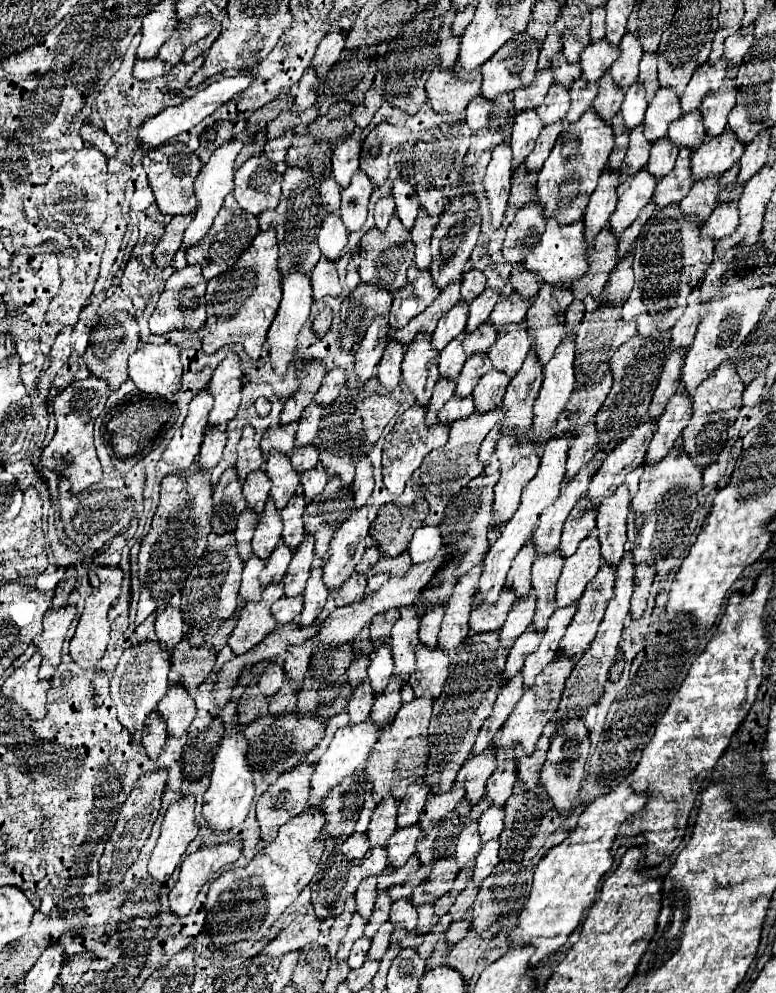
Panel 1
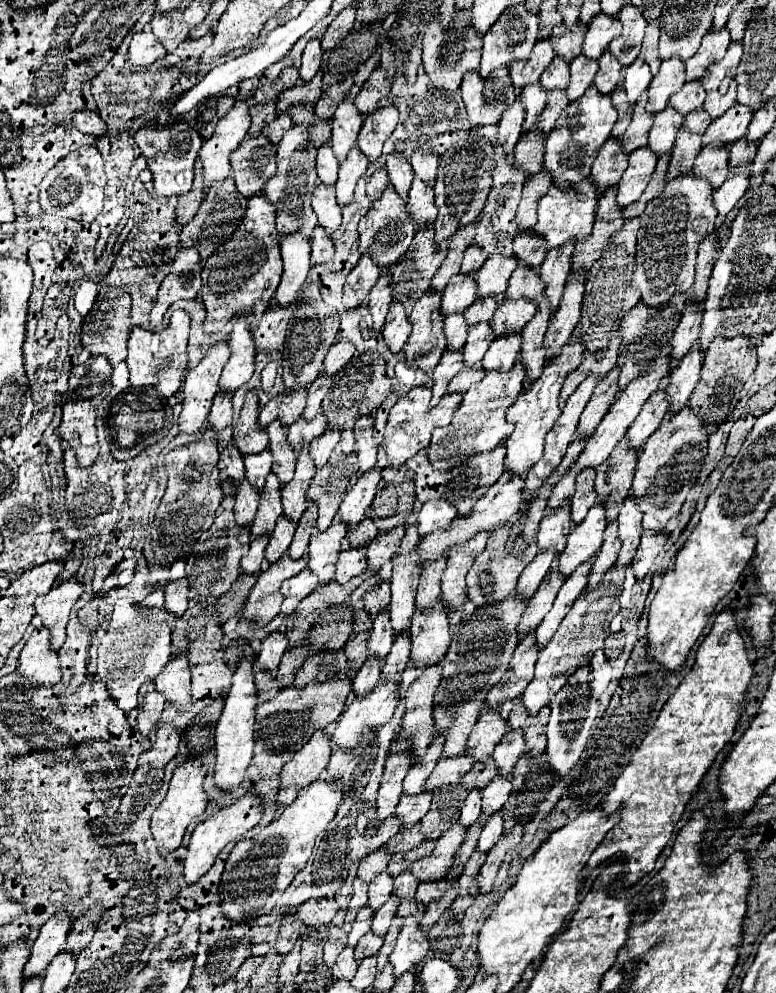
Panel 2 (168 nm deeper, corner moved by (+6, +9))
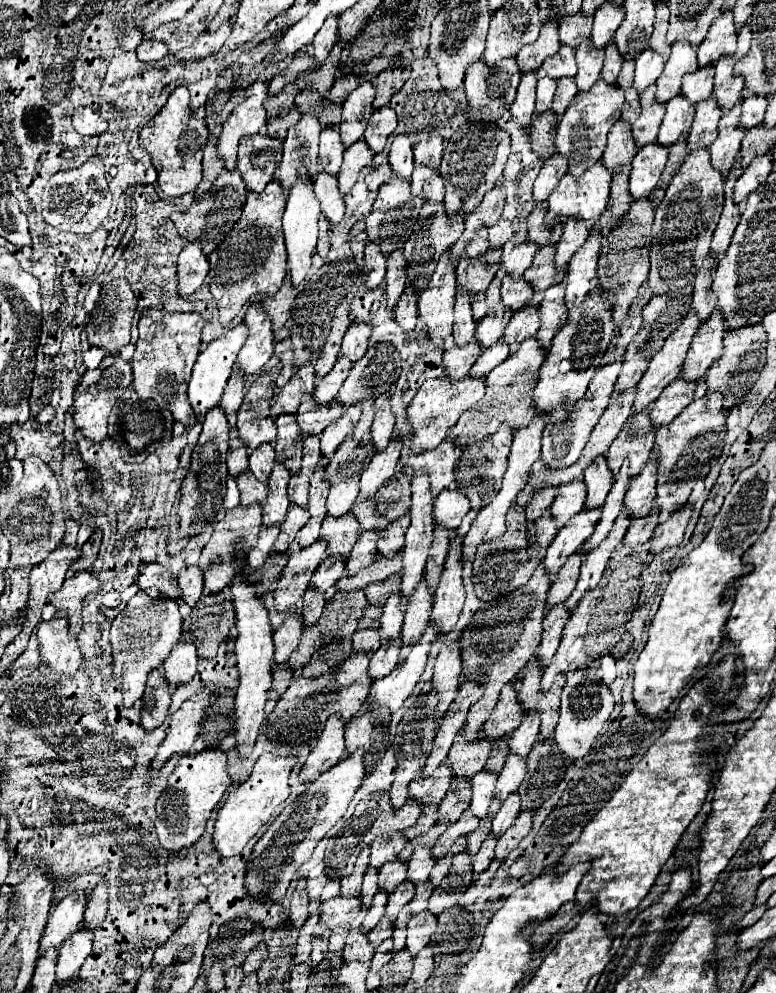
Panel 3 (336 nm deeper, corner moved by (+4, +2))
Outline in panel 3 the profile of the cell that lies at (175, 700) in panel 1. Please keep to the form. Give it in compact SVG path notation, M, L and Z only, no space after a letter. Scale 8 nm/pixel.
M180 640L172 648L168 660L164 660L162 672L164 672L164 676L166 676L166 680L170 684L190 682L194 678L194 674L196 674L196 662L198 662L196 644Z

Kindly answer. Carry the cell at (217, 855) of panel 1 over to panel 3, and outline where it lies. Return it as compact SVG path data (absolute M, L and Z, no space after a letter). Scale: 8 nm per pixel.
M266 752L254 764L254 770L248 776L248 780L242 782L226 798L224 806L218 810L216 830L214 830L214 846L224 858L238 856L242 848L248 844L248 840L274 816L276 808L290 796L288 776L294 766L296 766L296 756L278 756L272 752Z

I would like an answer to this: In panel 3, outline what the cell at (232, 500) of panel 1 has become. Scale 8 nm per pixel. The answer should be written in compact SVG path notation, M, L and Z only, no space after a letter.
M234 438L230 440L230 452L228 452L228 472L232 476L238 476L240 472L244 472L248 468L248 450L246 448L240 448L244 446L240 442L240 438Z

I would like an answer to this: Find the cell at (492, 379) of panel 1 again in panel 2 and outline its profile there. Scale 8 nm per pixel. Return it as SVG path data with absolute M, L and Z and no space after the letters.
M502 335L492 341L490 349L482 359L482 367L486 371L510 371L516 363L516 355L520 349L520 335Z

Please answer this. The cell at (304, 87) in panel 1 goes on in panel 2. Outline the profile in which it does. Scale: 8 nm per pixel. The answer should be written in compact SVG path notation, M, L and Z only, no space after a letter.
M312 39L302 55L302 65L300 65L300 81L308 83L312 81L312 77L318 73L320 69L320 61L322 61L322 49L320 49L320 41Z

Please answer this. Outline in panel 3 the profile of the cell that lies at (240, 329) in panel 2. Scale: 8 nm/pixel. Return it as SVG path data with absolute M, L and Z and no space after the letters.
M256 300L250 304L244 320L250 328L250 334L236 358L236 368L242 370L246 376L250 376L272 358L274 332L272 332L272 318Z

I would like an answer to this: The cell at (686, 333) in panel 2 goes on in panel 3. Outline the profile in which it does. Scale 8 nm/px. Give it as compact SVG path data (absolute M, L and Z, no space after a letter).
M708 256L704 260L704 264L700 266L698 274L696 274L696 286L694 286L694 302L692 308L698 314L698 318L704 322L716 308L716 294L712 292L710 284L712 284L712 272L714 272L716 260L712 260L712 256Z

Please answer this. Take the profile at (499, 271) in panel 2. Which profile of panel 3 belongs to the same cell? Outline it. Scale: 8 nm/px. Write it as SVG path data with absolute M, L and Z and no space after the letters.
M508 240L502 250L502 264L500 264L502 272L508 272L510 276L520 278L528 270L528 266L532 264L536 250L540 250L540 246L534 242L514 244L512 240Z

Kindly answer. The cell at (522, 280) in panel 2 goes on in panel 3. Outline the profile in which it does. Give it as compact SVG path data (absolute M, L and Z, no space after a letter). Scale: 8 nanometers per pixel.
M548 244L546 248L540 248L532 260L532 266L528 268L528 272L524 272L524 278L532 284L534 292L544 292L548 286L562 282L564 276L568 274L568 270L558 270L556 262L554 262L554 254L556 254L556 246Z

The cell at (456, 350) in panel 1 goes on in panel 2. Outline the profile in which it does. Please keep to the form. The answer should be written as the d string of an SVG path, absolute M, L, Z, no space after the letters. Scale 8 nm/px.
M462 313L444 319L444 335L446 335L448 351L462 351L462 347L466 345L466 333L468 333L468 325Z

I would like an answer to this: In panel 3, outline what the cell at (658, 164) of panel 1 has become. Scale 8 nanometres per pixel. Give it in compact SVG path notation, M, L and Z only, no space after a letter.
M682 94L668 100L666 116L662 120L660 134L658 134L658 142L664 146L672 146L674 142L678 142L682 132L690 128L694 114L696 114L696 106L690 100L686 100Z

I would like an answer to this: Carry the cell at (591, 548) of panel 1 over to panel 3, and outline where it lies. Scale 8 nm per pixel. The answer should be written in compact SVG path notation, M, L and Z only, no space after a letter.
M624 462L622 468L620 468L620 472L618 472L618 476L616 476L616 482L614 482L614 486L612 486L612 490L610 490L604 506L602 506L602 518L600 518L600 524L596 526L594 536L590 536L590 540L586 540L582 544L582 548L580 548L582 558L586 556L586 552L590 552L592 548L596 548L596 544L600 544L608 536L608 532L610 532L610 528L612 528L618 512L622 510L624 492L628 490L628 480L630 480L630 476L628 476L628 462Z

